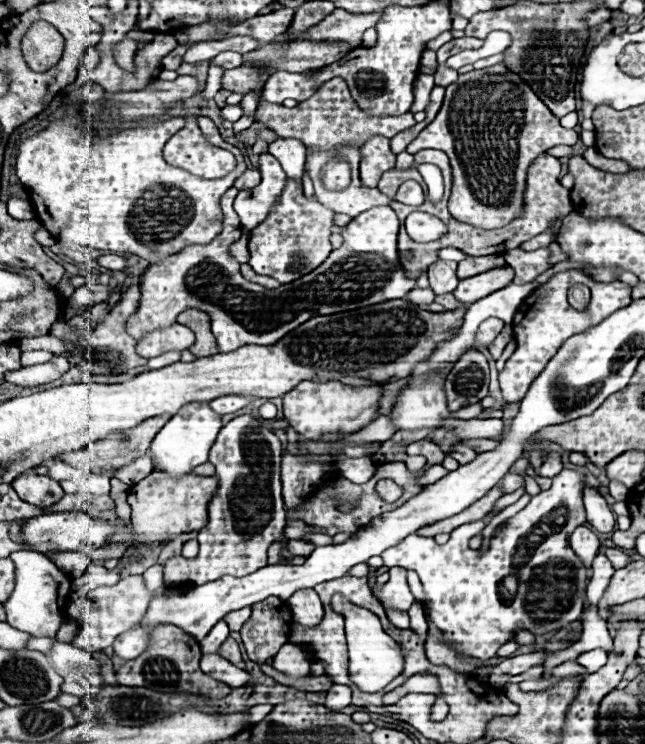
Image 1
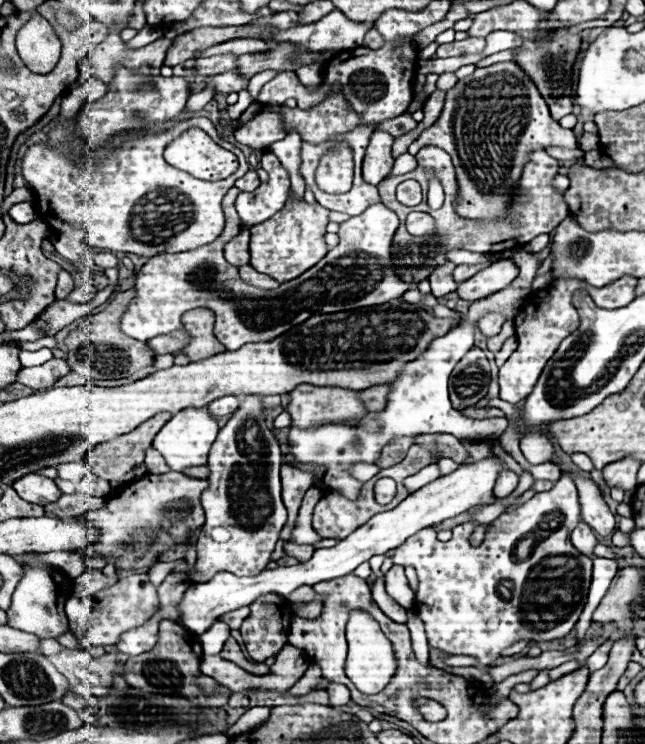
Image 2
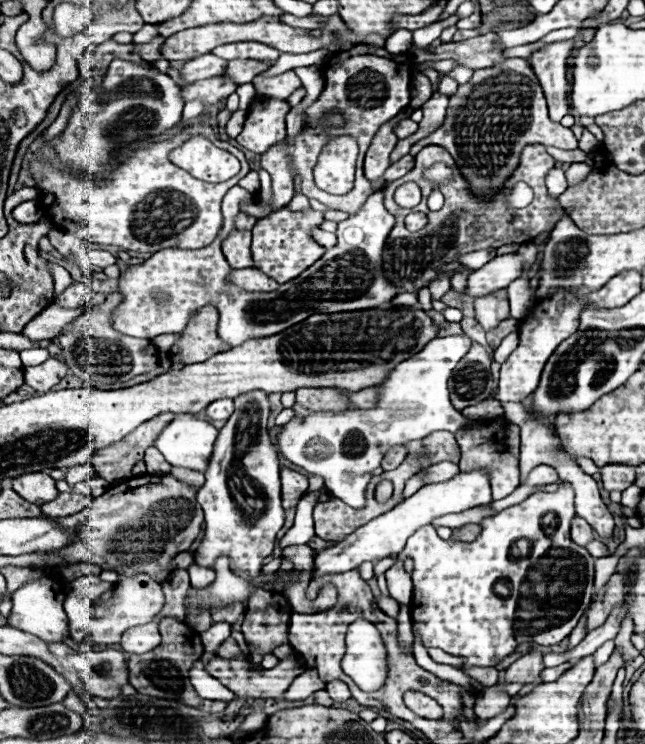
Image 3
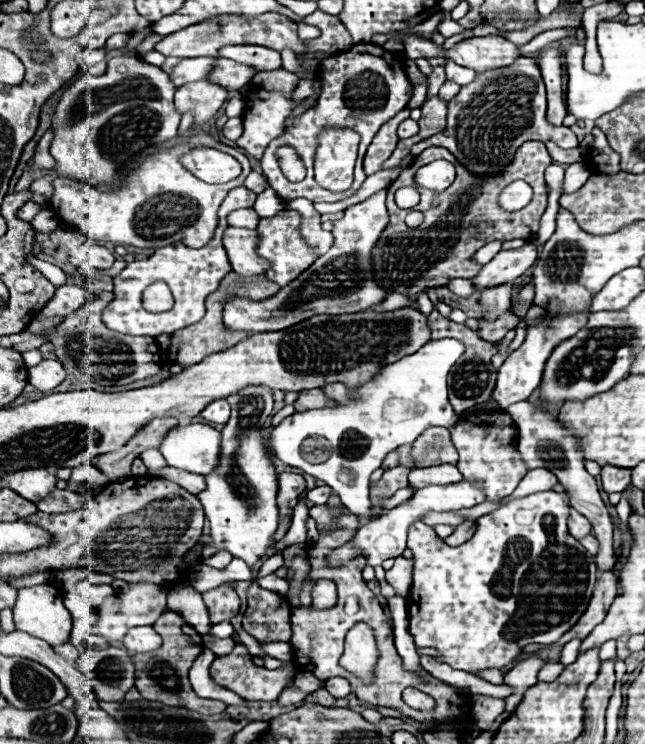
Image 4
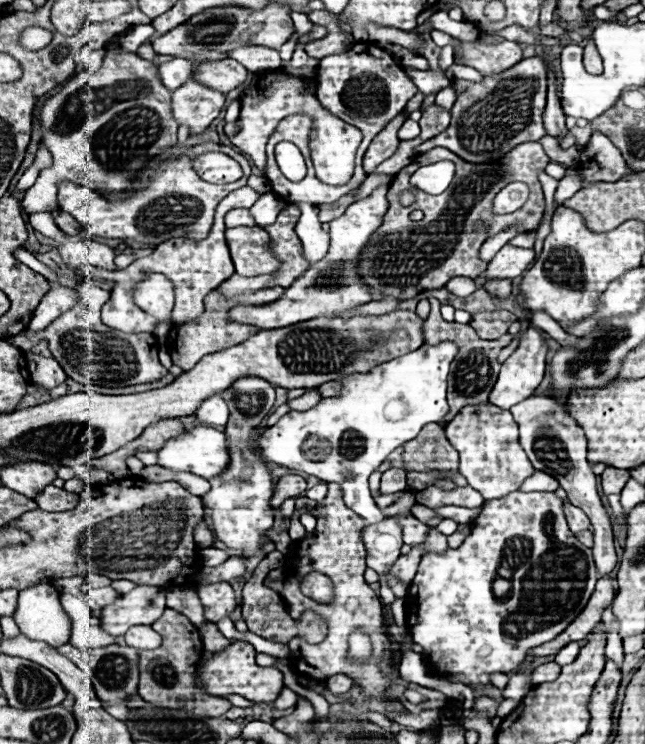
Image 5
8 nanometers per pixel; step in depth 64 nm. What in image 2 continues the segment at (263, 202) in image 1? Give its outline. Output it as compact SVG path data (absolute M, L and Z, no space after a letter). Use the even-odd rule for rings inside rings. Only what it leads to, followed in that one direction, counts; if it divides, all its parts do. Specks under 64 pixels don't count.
M266 152L260 164L270 176L268 184L260 184L254 190L254 196L242 192L236 200L236 210L240 218L250 226L268 220L272 214L282 210L282 204L286 204L290 194L290 174L280 164L280 160L272 152Z

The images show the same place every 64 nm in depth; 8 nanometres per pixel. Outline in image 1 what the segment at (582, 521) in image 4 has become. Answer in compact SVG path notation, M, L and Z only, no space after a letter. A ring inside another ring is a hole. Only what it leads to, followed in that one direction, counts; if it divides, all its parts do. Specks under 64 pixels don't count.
M578 526L572 536L570 536L570 546L572 550L586 562L586 566L590 568L594 556L598 554L598 548L600 548L600 542L598 542L598 536L586 528L586 526Z

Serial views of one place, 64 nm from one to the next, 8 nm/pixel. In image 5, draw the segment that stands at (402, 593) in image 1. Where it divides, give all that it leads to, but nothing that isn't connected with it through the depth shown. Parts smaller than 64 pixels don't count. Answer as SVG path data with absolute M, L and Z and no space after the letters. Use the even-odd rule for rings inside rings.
M412 548L410 554L402 554L402 556L398 558L398 562L394 564L392 574L394 574L396 578L400 578L402 582L410 584L412 578L414 578L414 574L416 574L416 570L418 570L418 562L420 562L422 554L424 554L422 548Z

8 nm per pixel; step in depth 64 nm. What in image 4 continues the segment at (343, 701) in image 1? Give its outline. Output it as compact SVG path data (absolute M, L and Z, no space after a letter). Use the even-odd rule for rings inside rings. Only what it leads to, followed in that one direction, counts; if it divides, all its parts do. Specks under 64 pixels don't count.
M330 678L326 680L324 688L334 696L334 698L346 698L350 694L350 682L346 682L344 678Z

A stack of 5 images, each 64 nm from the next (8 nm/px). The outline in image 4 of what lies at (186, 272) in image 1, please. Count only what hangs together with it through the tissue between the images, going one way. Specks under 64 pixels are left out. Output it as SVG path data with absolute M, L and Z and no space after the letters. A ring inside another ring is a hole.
M238 186L238 188L230 190L228 196L224 198L224 202L220 204L218 226L214 230L214 238L206 246L190 248L186 244L174 242L170 246L158 248L146 260L130 262L118 276L114 276L114 300L110 302L106 312L102 312L102 322L114 332L122 332L122 334L130 334L130 336L152 336L152 338L156 338L158 334L172 334L184 326L198 322L204 312L206 296L212 294L214 290L218 290L218 284L222 282L222 278L228 272L232 272L232 266L226 258L226 250L222 246L222 234L228 228L226 216L238 208L252 208L254 200L256 200L254 192L246 190L244 186ZM386 190L372 194L368 200L346 208L340 220L332 222L334 244L332 248L320 256L308 270L304 270L294 282L284 286L276 296L260 302L250 300L230 300L224 306L224 326L228 330L244 330L248 336L258 332L274 332L284 330L286 326L294 326L318 314L352 314L370 308L386 298L386 290L382 290L374 282L370 252L376 246L382 230L388 224L386 212ZM156 280L166 282L176 300L174 308L168 312L162 312L162 314L150 314L148 310L142 308L142 292L148 284L152 284Z

